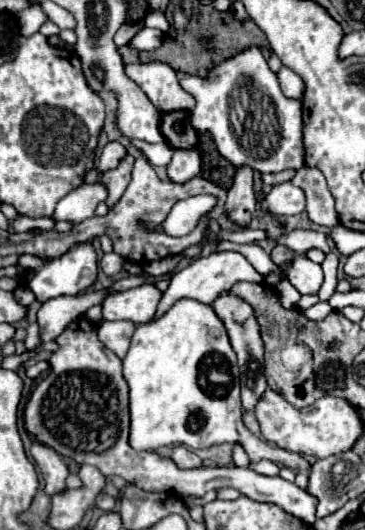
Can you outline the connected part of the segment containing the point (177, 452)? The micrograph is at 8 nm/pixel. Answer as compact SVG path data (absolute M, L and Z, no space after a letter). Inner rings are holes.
M176 447L174 449L174 455L172 455L172 461L178 467L182 467L182 469L198 469L198 467L202 467L202 459L198 455L194 455L186 447Z

